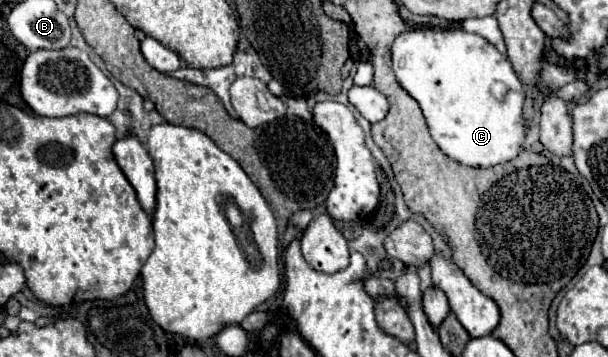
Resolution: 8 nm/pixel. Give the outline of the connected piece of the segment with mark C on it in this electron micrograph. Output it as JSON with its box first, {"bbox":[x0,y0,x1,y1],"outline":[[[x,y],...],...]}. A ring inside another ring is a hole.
{"bbox":[392,27,528,167],"outline":[[[454,27],[410,29],[400,33],[392,43],[392,69],[400,87],[418,101],[432,139],[452,161],[458,161],[466,167],[494,167],[516,159],[528,131],[522,115],[526,93],[516,71],[508,63],[508,57],[490,41],[476,33]]]}

